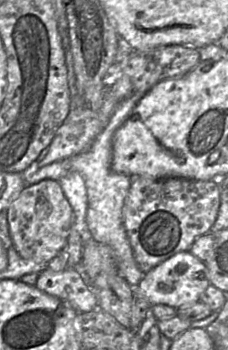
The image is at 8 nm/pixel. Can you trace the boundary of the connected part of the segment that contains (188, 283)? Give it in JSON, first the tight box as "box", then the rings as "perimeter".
{"box":[135,251,210,309],"perimeter":[[[180,251],[153,269],[145,273],[135,289],[135,297],[146,299],[150,304],[166,304],[176,309],[184,305],[192,305],[200,301],[201,294],[210,285],[206,263],[193,255],[190,251]]]}

